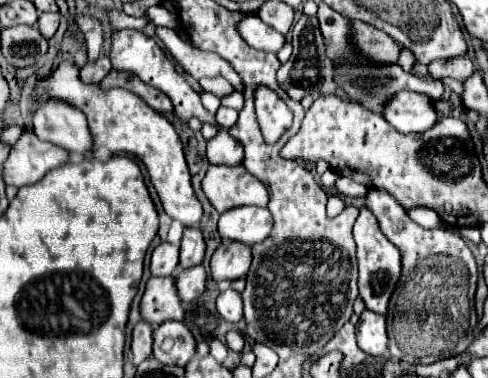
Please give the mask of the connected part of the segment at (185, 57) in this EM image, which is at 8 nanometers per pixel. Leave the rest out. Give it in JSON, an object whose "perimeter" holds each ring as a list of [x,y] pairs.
{"perimeter":[[[156,27],[158,39],[164,43],[164,47],[172,53],[172,57],[194,77],[194,79],[202,79],[202,77],[226,77],[236,91],[242,91],[244,85],[238,77],[238,73],[232,71],[232,67],[226,65],[226,61],[222,57],[216,57],[216,53],[210,51],[196,51],[186,39],[178,37],[178,33],[174,29],[166,29],[166,27]]]}

